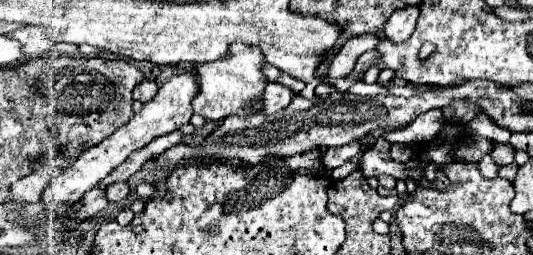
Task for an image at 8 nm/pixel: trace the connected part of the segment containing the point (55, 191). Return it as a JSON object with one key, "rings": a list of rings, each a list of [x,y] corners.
{"rings":[[[185,72],[179,76],[169,78],[157,92],[157,96],[147,102],[143,106],[143,110],[139,114],[135,114],[125,126],[121,126],[117,132],[113,132],[109,138],[105,138],[101,144],[93,146],[91,150],[83,152],[77,160],[75,166],[67,168],[61,176],[57,176],[45,190],[43,194],[43,202],[45,204],[73,204],[79,198],[83,198],[83,194],[87,190],[91,190],[99,180],[103,180],[115,166],[119,166],[131,152],[141,150],[143,146],[147,146],[149,142],[153,142],[155,138],[169,134],[173,130],[179,130],[183,124],[187,124],[193,116],[193,98],[197,96],[199,88],[197,88],[197,74],[195,72]]]}

